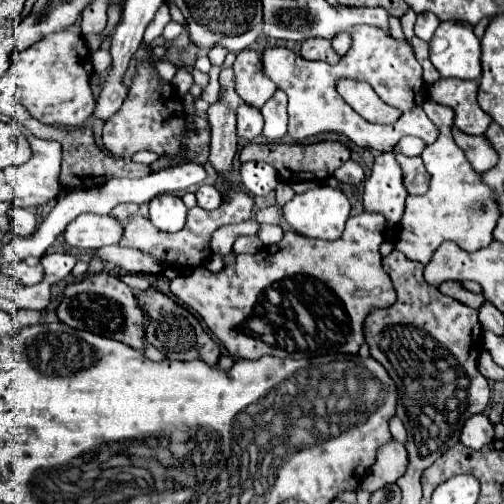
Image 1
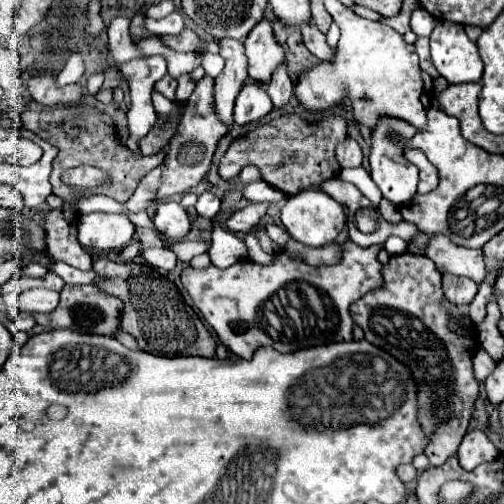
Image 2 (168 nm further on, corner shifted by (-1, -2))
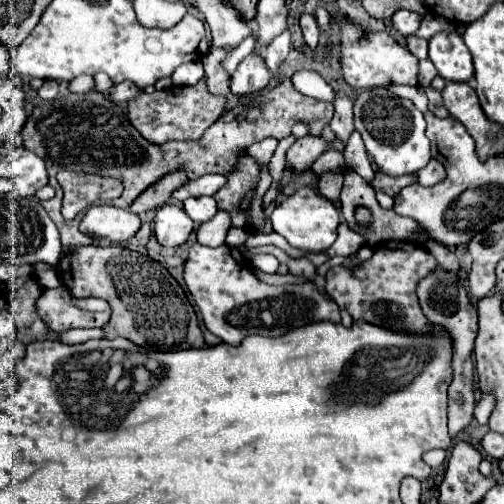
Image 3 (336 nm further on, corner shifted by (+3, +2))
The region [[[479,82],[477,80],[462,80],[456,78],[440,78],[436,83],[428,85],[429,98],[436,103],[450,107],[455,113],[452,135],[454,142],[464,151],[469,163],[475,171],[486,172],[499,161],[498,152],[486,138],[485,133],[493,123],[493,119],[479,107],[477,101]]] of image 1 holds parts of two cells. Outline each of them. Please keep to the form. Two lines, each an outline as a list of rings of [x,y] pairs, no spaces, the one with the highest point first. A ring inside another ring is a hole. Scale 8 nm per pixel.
[[[440,78],[428,85],[429,98],[450,107],[455,113],[454,126],[468,135],[482,136],[493,119],[479,107],[479,82],[456,78]]]
[[[454,126],[452,135],[454,142],[464,151],[475,171],[483,173],[497,165],[498,152],[494,150],[493,144],[490,144],[490,140],[486,138],[485,134],[482,136],[468,135]]]

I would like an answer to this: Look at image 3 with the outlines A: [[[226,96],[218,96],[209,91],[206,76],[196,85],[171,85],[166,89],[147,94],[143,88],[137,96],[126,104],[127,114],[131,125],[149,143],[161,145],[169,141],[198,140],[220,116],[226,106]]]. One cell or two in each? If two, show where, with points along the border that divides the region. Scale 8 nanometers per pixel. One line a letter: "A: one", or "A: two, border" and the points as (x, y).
A: one

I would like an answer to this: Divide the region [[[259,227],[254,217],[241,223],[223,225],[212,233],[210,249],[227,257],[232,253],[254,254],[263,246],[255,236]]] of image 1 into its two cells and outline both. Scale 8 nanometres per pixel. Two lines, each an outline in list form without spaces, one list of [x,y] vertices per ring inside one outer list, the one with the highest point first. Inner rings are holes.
[[[254,217],[247,221],[241,221],[241,223],[223,225],[212,233],[210,249],[212,252],[230,257],[233,253],[233,243],[242,236],[255,236],[259,227],[260,224],[255,222]]]
[[[242,236],[233,243],[234,254],[254,254],[263,244],[259,242],[256,236]]]

